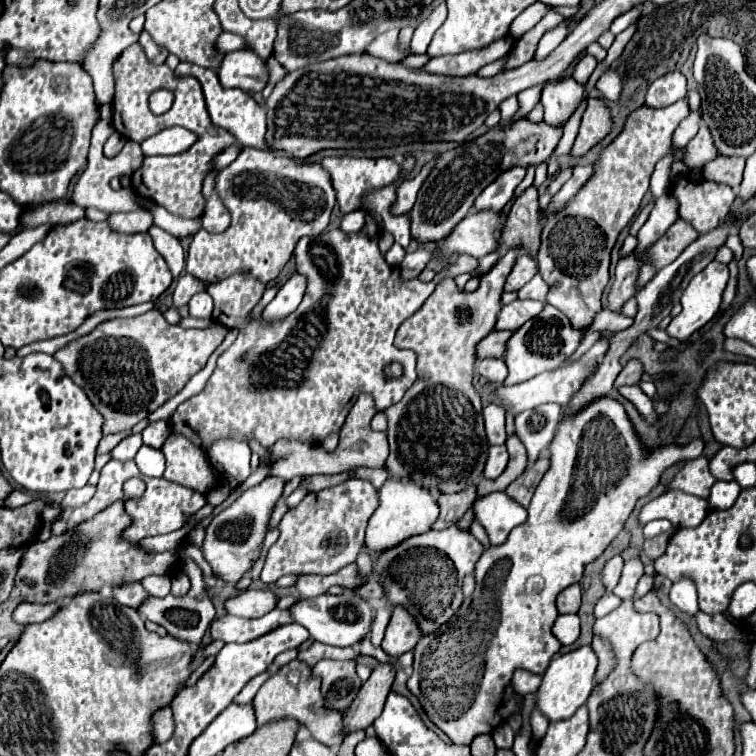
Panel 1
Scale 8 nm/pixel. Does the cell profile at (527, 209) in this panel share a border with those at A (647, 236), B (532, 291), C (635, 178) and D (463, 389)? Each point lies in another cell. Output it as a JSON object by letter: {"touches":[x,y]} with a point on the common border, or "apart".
{"A":"apart","B":"apart","C":{"touches":[540,239]},"D":{"touches":[519,245]}}

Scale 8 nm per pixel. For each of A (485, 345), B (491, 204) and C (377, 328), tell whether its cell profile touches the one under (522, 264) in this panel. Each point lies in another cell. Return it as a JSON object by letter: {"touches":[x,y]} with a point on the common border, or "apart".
{"A":"apart","B":"apart","C":"apart"}

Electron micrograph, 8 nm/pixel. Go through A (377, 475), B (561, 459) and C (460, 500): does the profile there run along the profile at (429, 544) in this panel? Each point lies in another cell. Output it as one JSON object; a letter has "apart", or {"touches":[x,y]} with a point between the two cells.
{"A":"apart","B":{"touches":[446,622]},"C":{"touches":[445,527]}}

